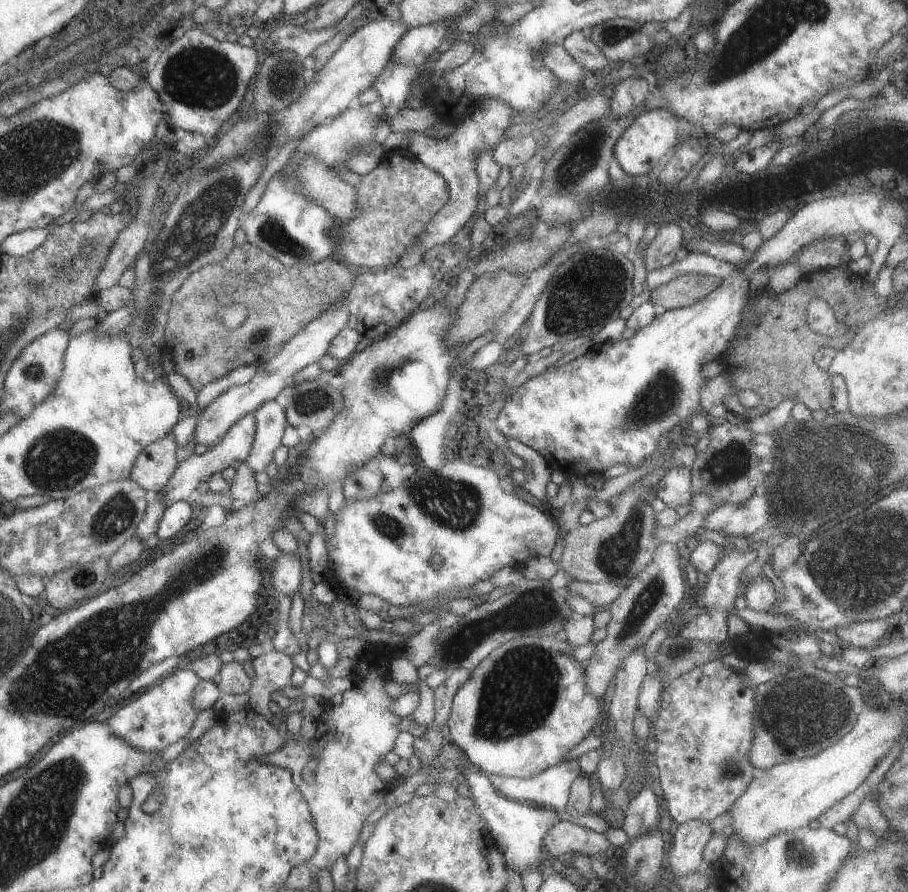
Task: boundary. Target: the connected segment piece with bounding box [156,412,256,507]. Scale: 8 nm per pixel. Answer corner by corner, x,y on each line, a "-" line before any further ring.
252,412
244,414
226,430
226,434
215,446
208,448
203,454
196,455
191,452
183,461
179,462
169,480
161,487
161,490
156,492
157,495
162,497
164,506
166,507
178,500
186,501
188,495
197,488
197,485
201,481
207,481
211,474
231,467
233,462
244,461
252,445
255,423

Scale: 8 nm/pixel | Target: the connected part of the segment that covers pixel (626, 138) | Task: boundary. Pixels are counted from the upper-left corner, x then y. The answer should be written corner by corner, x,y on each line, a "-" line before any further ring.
655,107
641,111
623,134
613,145
613,156
619,161
623,172
630,175
651,172
656,167
656,162
671,148
677,144
677,117
670,110
663,107

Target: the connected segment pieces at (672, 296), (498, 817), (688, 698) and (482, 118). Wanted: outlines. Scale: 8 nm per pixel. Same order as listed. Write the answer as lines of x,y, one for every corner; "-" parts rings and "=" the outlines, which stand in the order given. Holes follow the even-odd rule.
688,273
668,280
651,291
649,302
659,305
663,311
680,309
713,292
722,283
719,277
=
467,768
454,772
458,775
460,781
465,781
469,785
474,809
483,819
490,832
492,842
503,856
506,866
519,874
528,870
545,874
550,862
542,848
542,836
550,829
550,826
561,821
561,818
558,817
559,814
546,806
519,803
497,794
495,787
483,774
477,774
473,770
467,772
-
463,771
465,771
465,774
463,774
=
719,658
707,661
679,676
662,687
658,707
650,723
651,738
655,739
653,762
657,766
661,798
668,815
677,824
687,821
709,823
746,789
753,778
753,765
748,757
754,732
752,716
755,708
755,687
745,686
743,674
725,667
=
485,99
483,104
475,106
467,116
456,125
455,131
447,138
433,140
424,134
415,133
409,136
409,152
421,164
441,175
448,186
448,199
425,224
414,242
407,247
398,260
403,268
412,267
420,262
422,254
432,246
449,240
472,216
477,204
477,173
475,160
480,152
490,151
500,139
500,135
511,124
514,112
497,99

